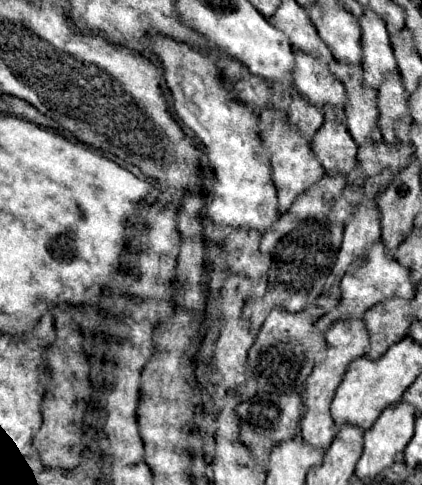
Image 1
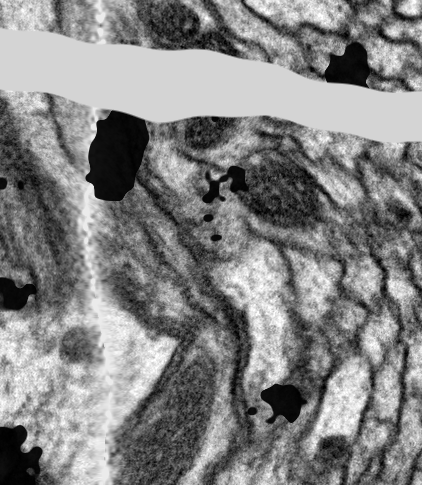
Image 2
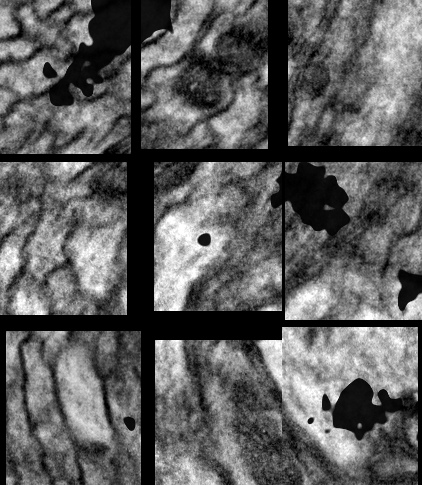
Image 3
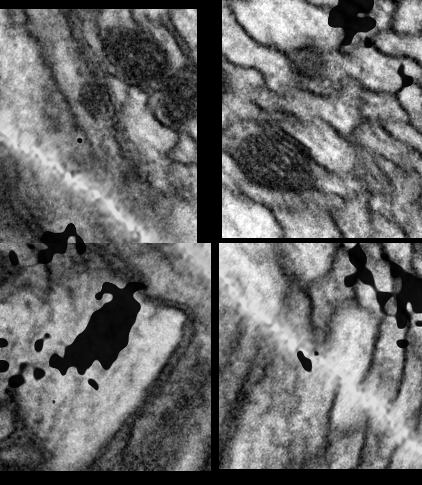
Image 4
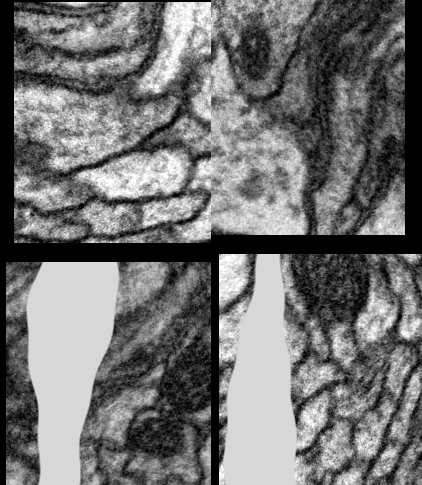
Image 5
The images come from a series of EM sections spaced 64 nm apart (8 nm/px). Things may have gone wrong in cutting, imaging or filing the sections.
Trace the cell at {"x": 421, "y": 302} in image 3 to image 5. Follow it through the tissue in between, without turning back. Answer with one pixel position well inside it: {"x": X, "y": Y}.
{"x": 213, "y": 158}

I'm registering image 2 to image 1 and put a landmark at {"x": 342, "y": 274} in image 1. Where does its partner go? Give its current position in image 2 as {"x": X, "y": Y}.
{"x": 312, "y": 164}

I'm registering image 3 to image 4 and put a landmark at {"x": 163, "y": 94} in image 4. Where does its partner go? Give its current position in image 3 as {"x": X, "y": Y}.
{"x": 225, "y": 77}

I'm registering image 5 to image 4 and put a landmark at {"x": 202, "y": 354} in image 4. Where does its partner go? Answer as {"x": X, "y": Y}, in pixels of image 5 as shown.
{"x": 71, "y": 33}

